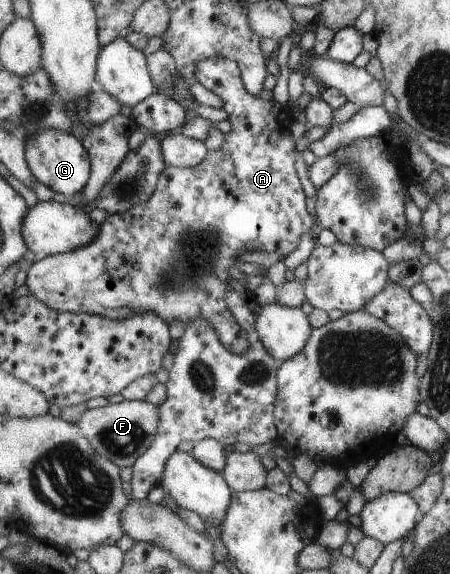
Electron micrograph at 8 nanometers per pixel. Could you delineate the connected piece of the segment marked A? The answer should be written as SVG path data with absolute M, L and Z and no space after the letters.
M222 56L208 58L200 62L196 75L200 83L216 92L225 101L223 108L229 113L229 120L232 122L233 128L229 134L225 134L225 143L222 147L216 151L209 151L204 161L201 161L196 167L166 167L160 176L160 181L154 195L145 205L137 205L124 213L108 214L100 225L98 238L94 238L93 242L63 254L44 257L39 262L33 263L29 269L26 285L30 291L30 296L36 296L41 302L48 305L49 308L59 312L98 314L113 320L124 320L135 315L144 315L146 312L152 312L159 315L164 321L167 321L169 325L173 321L181 321L189 326L199 319L209 320L215 327L215 332L219 335L220 341L231 352L243 354L249 348L249 333L237 322L236 316L228 305L227 297L208 296L206 292L208 285L202 285L202 283L206 283L206 277L210 277L210 279L214 277L218 283L224 283L224 287L230 287L228 282L232 279L233 266L237 262L236 256L240 255L240 253L248 253L248 251L274 251L283 257L290 255L300 245L303 233L311 233L314 226L317 225L317 218L312 217L312 213L308 211L308 197L304 193L302 181L300 181L298 171L296 171L296 143L292 139L292 131L290 131L290 125L292 125L290 106L287 103L278 103L278 101L272 99L262 100L258 96L253 96L245 86L240 64Z

